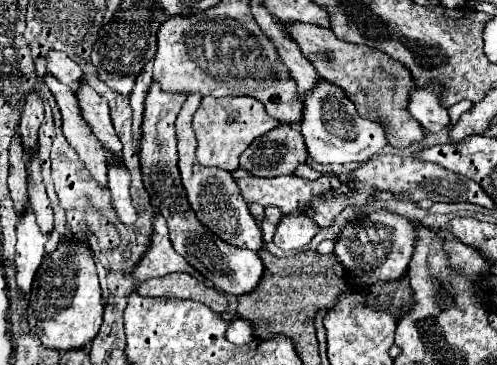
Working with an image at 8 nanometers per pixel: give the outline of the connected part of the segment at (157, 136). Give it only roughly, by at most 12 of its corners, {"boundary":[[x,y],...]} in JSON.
{"boundary":[[152,82],[142,182],[174,250],[226,294],[258,286],[254,250],[206,234],[178,172],[186,92]]}

